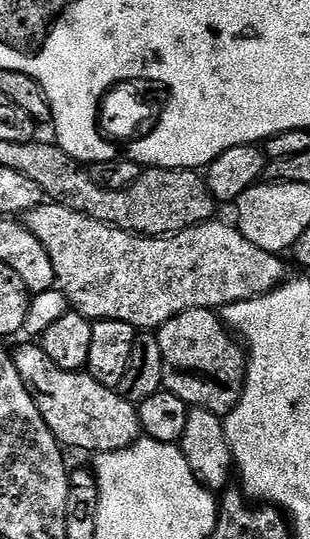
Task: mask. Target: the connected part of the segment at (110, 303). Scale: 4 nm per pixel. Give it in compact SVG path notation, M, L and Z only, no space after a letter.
M42 203L24 214L23 223L43 243L55 267L55 285L70 301L72 308L93 321L131 323L138 331L156 331L163 323L192 309L220 310L252 297L262 297L286 280L285 265L275 253L268 253L241 234L236 224L224 225L220 219L204 221L182 233L167 237L139 237L91 219L71 207Z

